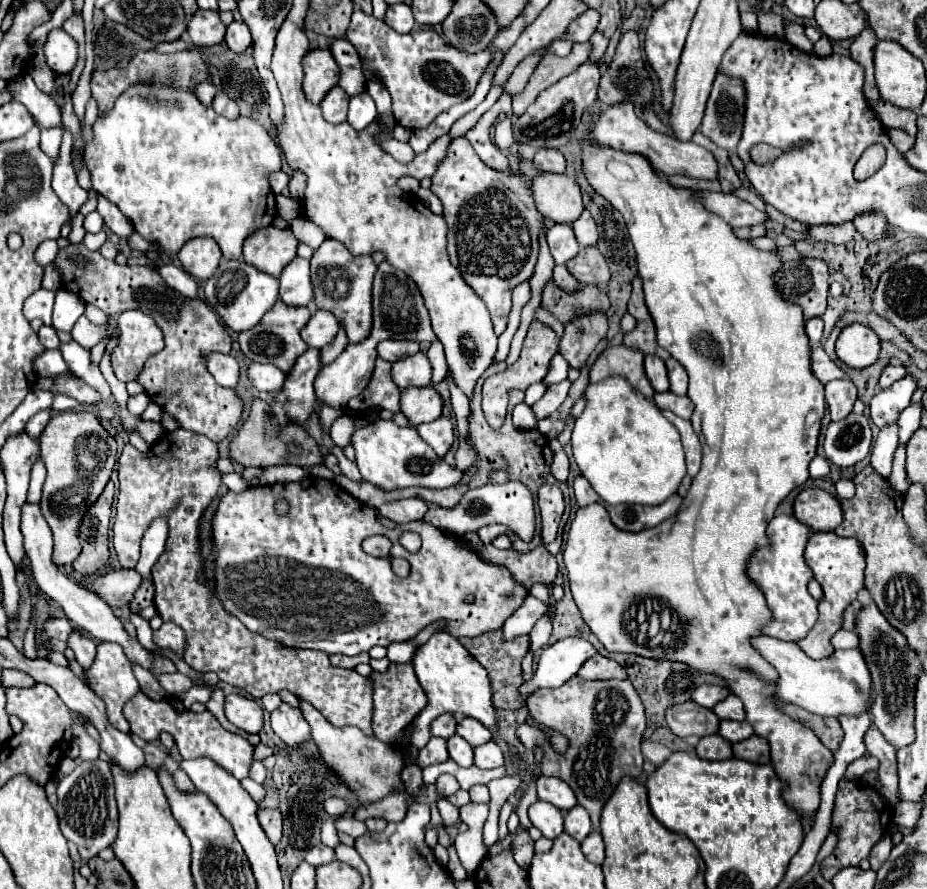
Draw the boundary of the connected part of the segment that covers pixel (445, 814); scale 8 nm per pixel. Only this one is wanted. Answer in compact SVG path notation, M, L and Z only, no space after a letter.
M442 804L442 820L444 826L450 826L458 820L458 808L454 804Z

